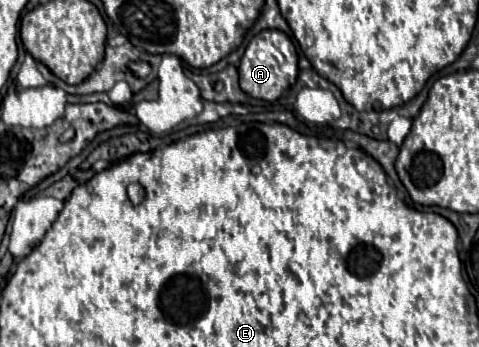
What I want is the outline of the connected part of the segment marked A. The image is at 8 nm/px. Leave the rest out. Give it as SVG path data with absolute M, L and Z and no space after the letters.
M265 29L249 41L249 45L241 57L238 73L240 87L247 95L251 95L255 99L263 99L263 101L277 101L297 81L299 64L295 46L283 31Z

